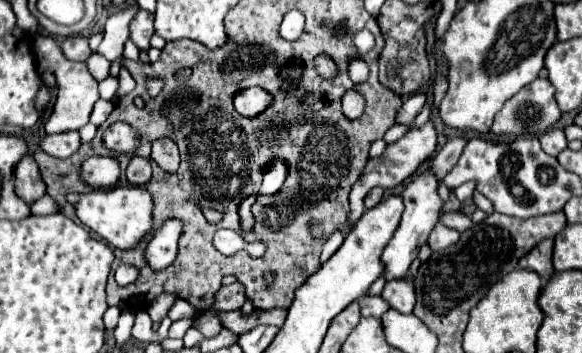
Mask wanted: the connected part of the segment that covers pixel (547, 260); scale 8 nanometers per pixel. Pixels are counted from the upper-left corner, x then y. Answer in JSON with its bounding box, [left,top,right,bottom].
[520,240,554,282]

